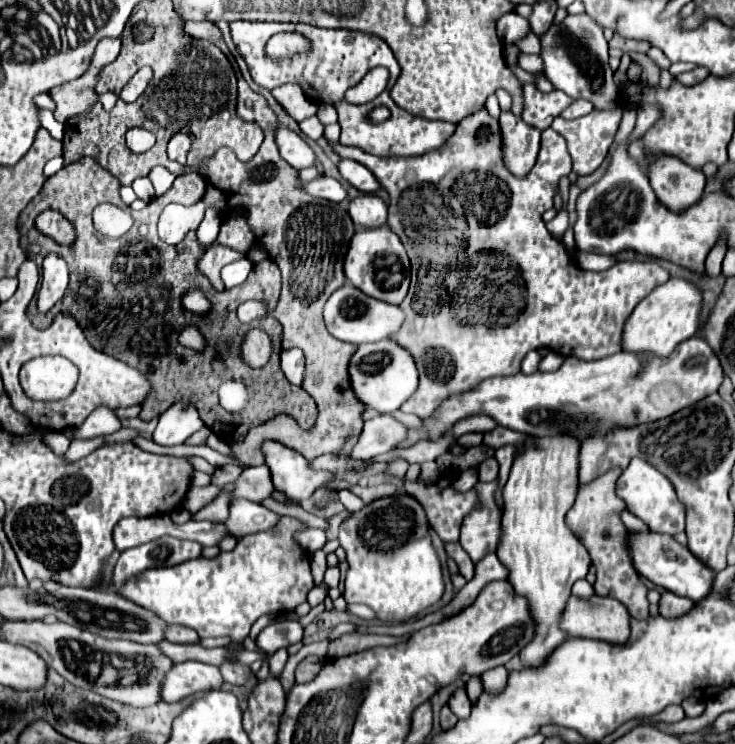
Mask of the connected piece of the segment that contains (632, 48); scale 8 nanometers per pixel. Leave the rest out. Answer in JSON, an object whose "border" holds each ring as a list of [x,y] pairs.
{"border":[[[613,36],[611,40],[611,46],[617,46],[621,48],[623,52],[647,52],[649,50],[649,44],[647,42],[637,42],[637,40],[625,40],[621,36]]]}

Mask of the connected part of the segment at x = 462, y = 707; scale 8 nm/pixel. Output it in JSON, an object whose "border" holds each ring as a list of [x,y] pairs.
{"border":[[[459,688],[459,690],[449,698],[449,708],[451,708],[451,712],[453,712],[459,720],[465,720],[465,718],[471,714],[471,704],[469,704],[469,698],[467,698],[465,688]]]}

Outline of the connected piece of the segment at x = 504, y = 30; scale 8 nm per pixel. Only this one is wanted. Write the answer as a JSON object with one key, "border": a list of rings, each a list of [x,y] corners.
{"border":[[[507,12],[497,22],[497,34],[505,44],[513,44],[515,40],[523,38],[527,30],[529,30],[529,22],[515,12]]]}

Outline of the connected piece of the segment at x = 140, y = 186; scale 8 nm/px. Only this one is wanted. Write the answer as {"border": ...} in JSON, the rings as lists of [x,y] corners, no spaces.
{"border":[[[145,176],[145,178],[137,178],[133,184],[133,190],[137,194],[137,198],[141,198],[143,202],[151,202],[155,198],[155,190],[153,190],[153,184],[151,180]]]}

